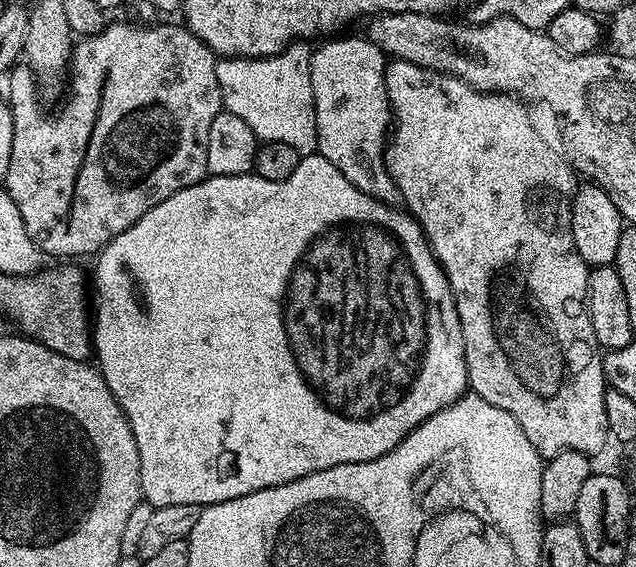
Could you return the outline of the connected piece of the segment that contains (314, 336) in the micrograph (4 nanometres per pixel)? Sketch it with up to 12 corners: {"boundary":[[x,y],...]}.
{"boundary":[[323,155],[97,252],[142,498],[384,457],[468,391],[413,215]]}

